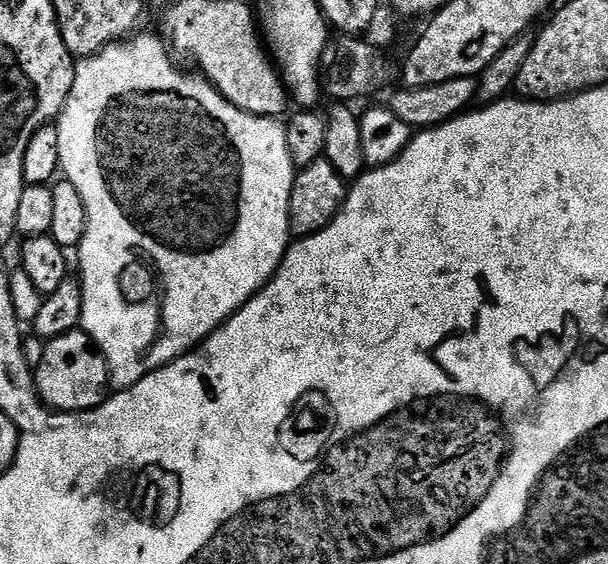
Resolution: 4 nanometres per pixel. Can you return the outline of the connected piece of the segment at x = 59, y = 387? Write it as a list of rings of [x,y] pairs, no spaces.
[[[74,331],[62,337],[52,338],[45,345],[45,354],[42,362],[35,368],[35,384],[37,394],[42,401],[51,409],[56,409],[63,413],[82,413],[84,409],[95,409],[105,402],[110,396],[111,386],[109,384],[109,364],[105,361],[97,344],[89,338],[84,331]]]

